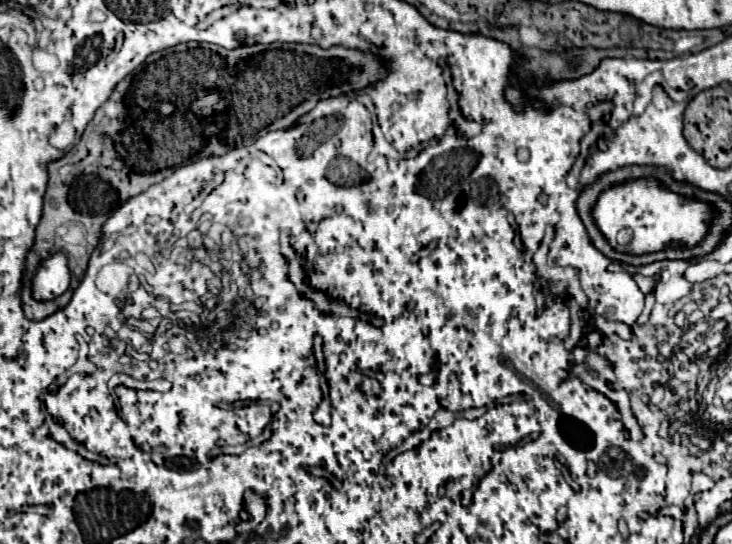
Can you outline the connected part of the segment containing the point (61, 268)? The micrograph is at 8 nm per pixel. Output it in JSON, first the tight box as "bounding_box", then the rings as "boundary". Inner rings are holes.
{"bounding_box":[32,254,70,300],"boundary":[[[54,254],[42,262],[32,286],[36,300],[52,300],[66,292],[70,284],[70,270],[64,254]]]}

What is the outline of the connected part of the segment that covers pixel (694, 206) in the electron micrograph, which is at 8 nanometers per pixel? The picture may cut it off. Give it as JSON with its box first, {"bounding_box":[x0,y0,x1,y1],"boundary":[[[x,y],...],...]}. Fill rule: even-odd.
{"bounding_box":[592,178,716,254],"boundary":[[[640,178],[626,182],[622,186],[614,186],[600,194],[592,216],[602,230],[602,234],[608,238],[608,242],[618,252],[632,252],[632,254],[644,254],[644,252],[658,252],[670,244],[674,246],[694,246],[698,244],[708,230],[708,220],[716,214],[716,210],[704,202],[686,200],[674,192],[668,192],[656,182],[654,178]],[[622,228],[632,230],[632,240],[626,246],[616,244],[616,234]]]}

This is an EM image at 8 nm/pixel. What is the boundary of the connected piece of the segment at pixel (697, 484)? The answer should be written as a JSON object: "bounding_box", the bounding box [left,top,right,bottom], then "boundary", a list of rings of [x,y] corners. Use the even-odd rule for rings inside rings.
{"bounding_box":[692,473,715,493],"boundary":[[[703,473],[692,474],[692,493],[703,492],[711,489],[715,482]]]}

